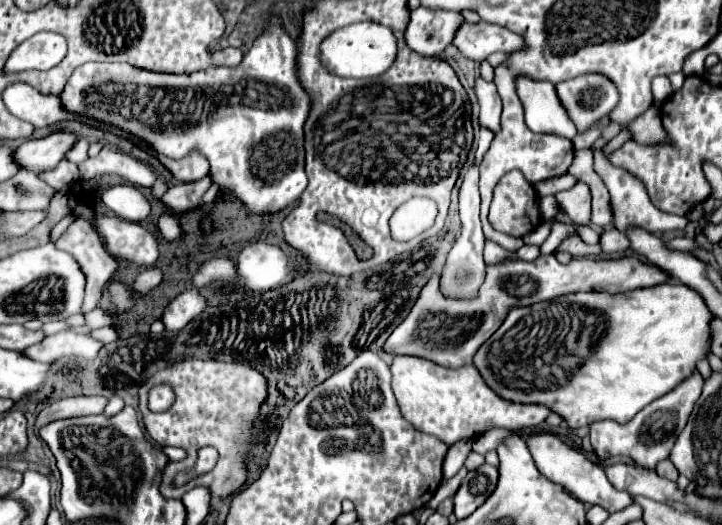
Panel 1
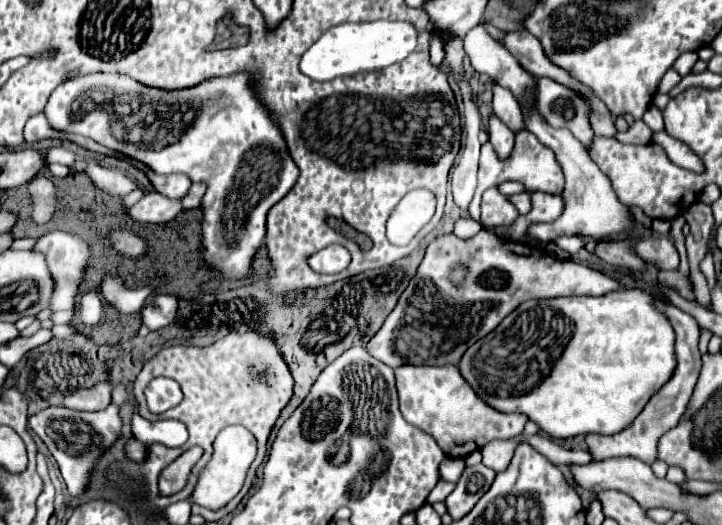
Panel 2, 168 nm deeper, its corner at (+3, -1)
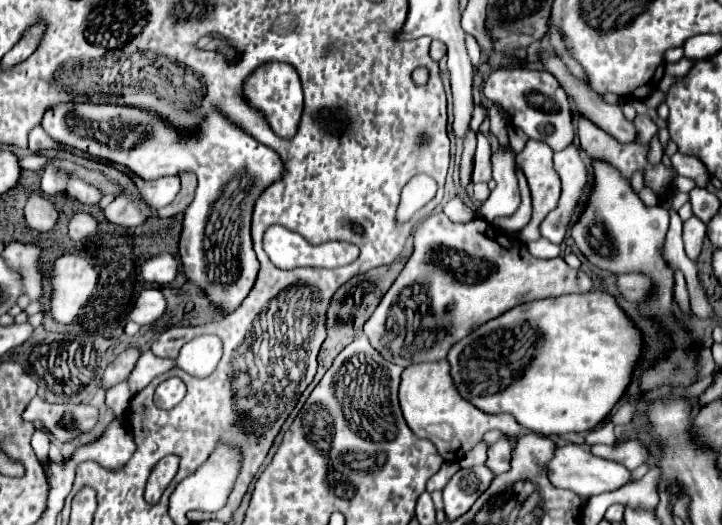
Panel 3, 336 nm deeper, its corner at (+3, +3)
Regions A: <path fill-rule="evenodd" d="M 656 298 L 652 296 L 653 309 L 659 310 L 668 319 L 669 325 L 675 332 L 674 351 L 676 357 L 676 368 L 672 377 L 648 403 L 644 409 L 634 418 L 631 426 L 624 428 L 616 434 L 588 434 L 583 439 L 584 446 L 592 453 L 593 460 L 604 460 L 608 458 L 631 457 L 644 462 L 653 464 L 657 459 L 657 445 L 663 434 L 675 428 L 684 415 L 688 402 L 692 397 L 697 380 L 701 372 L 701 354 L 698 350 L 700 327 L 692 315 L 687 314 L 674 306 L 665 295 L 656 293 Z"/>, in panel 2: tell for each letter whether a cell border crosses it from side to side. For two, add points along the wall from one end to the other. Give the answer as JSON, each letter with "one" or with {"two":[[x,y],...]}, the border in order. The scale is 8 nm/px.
{"A":"one"}

